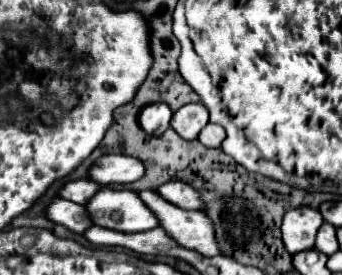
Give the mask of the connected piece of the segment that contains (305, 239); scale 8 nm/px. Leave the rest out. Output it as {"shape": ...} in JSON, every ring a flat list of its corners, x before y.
{"shape":[[297,207,285,213,281,233,283,243,291,255,297,251,307,251,315,245,315,235,323,223,323,217,317,209]]}

